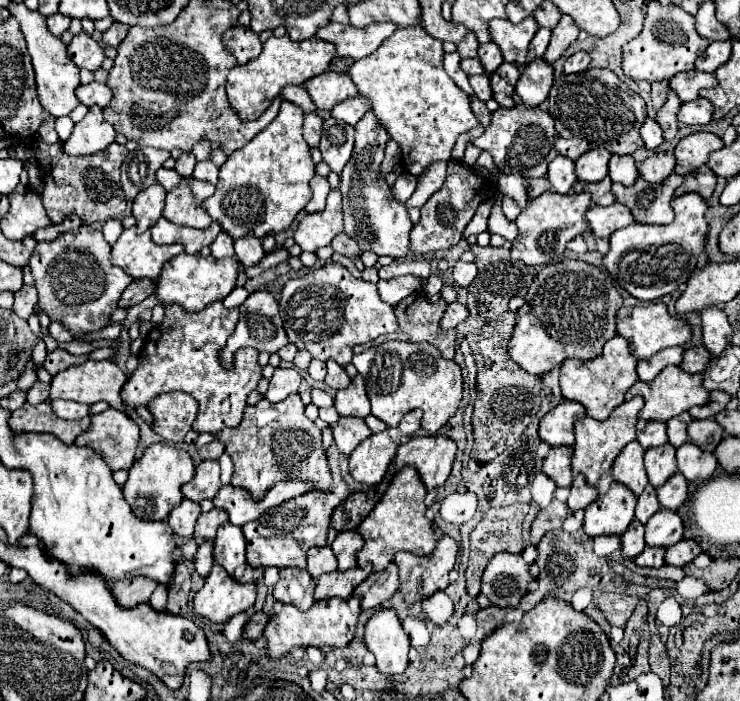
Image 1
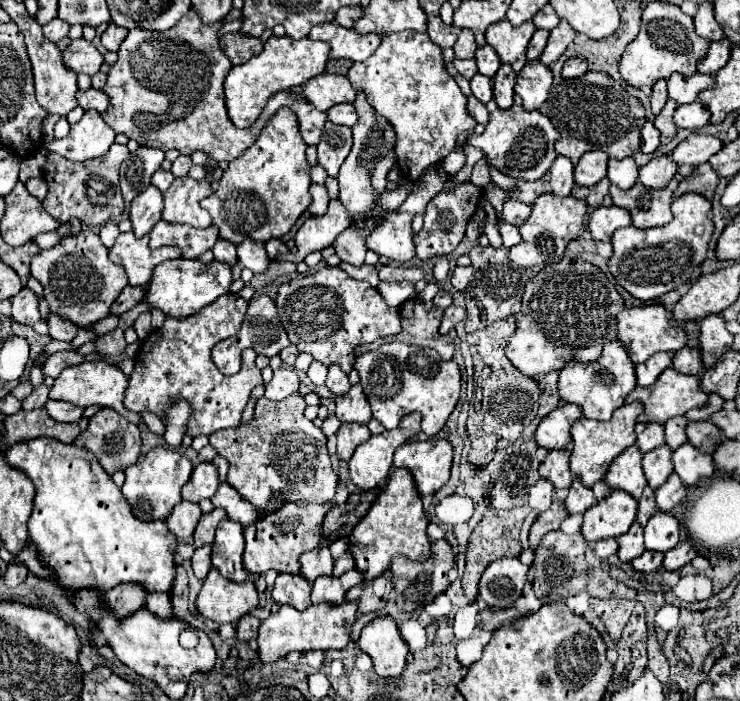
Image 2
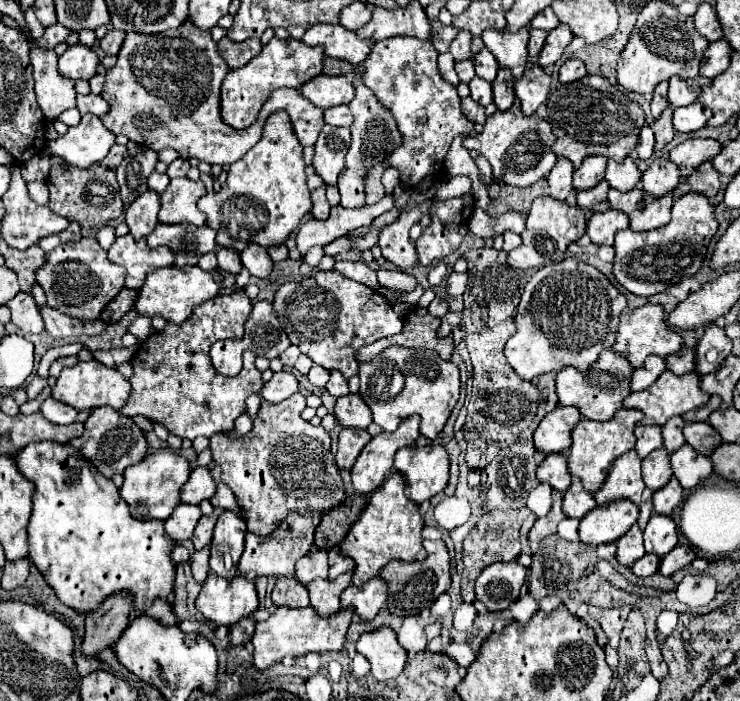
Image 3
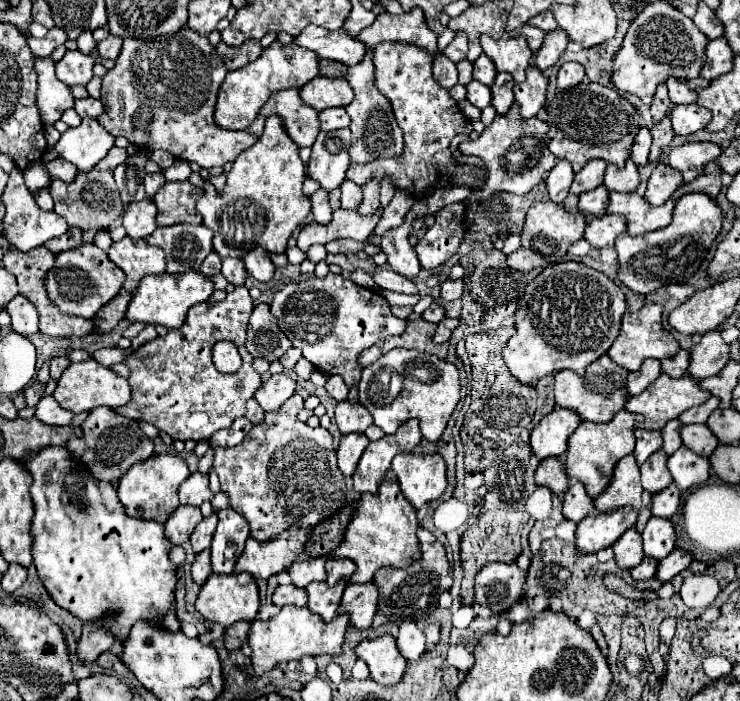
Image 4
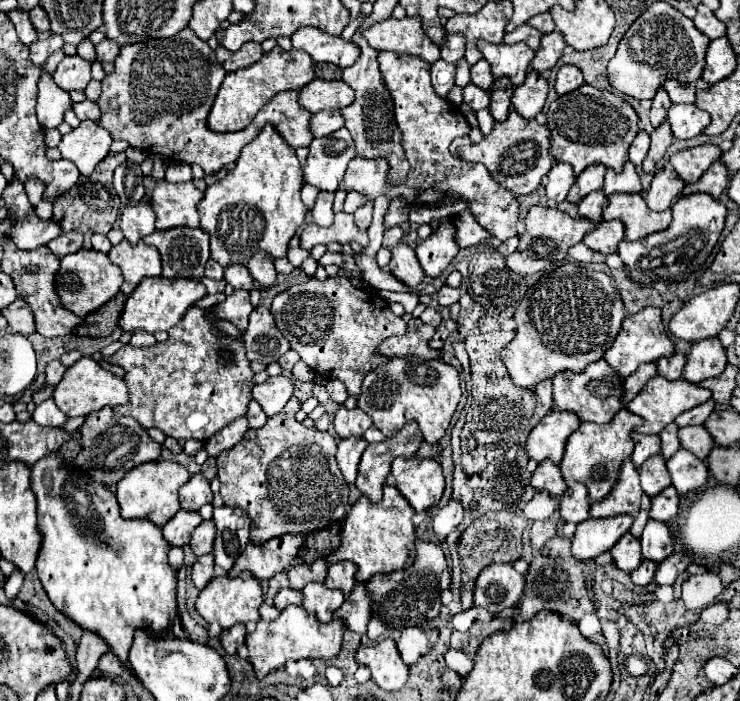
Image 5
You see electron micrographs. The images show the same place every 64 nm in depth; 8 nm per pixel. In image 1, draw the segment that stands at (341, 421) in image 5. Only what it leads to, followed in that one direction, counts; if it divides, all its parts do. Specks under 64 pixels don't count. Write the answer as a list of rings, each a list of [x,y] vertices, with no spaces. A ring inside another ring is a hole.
[[[356,374],[352,378],[348,388],[342,388],[342,390],[336,392],[334,408],[338,410],[340,416],[366,418],[370,414],[370,402],[368,402],[368,396],[366,396],[364,378],[360,374]]]

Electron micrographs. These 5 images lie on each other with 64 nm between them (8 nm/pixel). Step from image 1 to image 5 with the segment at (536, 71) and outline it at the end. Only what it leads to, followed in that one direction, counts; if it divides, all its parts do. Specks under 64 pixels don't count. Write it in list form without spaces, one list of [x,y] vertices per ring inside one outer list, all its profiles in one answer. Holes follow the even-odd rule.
[[[530,68],[526,74],[526,82],[514,88],[512,104],[522,118],[534,118],[544,106],[546,94],[548,94],[546,78],[542,78],[536,70]]]

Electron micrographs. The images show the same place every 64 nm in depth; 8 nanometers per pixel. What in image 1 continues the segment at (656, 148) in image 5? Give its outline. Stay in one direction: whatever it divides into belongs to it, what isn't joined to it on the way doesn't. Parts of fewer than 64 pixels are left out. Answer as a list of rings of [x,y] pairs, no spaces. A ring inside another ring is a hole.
[[[670,90],[666,104],[660,108],[660,112],[658,112],[658,116],[656,116],[656,122],[662,126],[666,140],[672,140],[672,138],[676,136],[676,132],[678,132],[676,114],[678,114],[680,106],[682,106],[682,100],[678,98],[678,94],[676,94],[674,90]]]

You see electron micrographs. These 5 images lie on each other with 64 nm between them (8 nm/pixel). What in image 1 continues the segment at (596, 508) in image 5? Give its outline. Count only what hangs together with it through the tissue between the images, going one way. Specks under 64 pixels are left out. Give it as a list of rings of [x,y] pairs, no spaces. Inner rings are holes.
[[[638,440],[624,446],[620,456],[614,460],[612,476],[616,482],[626,484],[636,496],[642,494],[648,484],[648,476],[644,468],[644,448],[638,444]]]

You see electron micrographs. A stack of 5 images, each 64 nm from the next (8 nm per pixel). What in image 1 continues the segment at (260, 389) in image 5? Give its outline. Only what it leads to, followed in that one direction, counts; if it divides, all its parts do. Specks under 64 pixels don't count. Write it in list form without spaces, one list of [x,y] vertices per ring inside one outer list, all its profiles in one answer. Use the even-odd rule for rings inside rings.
[[[276,368],[274,376],[270,378],[266,398],[270,402],[282,402],[290,394],[298,394],[300,382],[302,382],[302,376],[296,368]]]

